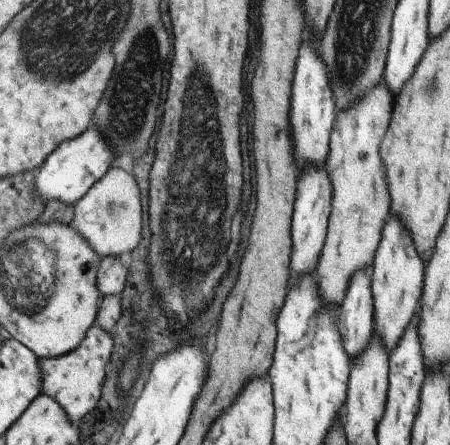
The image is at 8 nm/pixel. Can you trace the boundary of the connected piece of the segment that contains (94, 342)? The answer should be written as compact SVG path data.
M93 324L76 348L53 358L36 359L36 365L40 369L40 395L48 395L50 399L54 399L60 405L60 411L66 413L66 419L70 423L80 419L90 409L94 409L100 397L104 366L112 353L112 344L110 334Z

